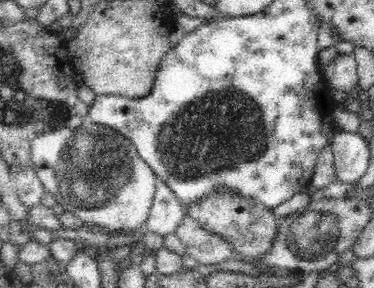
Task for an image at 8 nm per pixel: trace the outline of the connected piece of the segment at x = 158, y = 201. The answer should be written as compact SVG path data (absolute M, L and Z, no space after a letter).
M157 179L149 217L143 229L164 237L175 234L183 225L185 215L183 203Z

